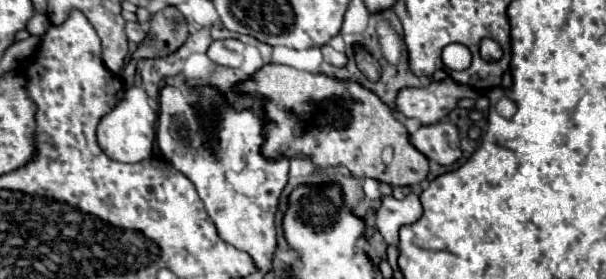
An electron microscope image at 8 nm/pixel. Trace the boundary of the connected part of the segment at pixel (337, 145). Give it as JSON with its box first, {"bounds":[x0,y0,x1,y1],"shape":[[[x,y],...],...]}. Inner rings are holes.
{"bounds":[235,63,429,187],"shape":[[[267,63],[253,77],[237,83],[235,91],[251,95],[257,105],[263,107],[267,119],[263,127],[263,157],[267,159],[283,159],[283,155],[289,159],[309,157],[317,169],[347,167],[357,179],[371,177],[393,187],[415,185],[427,177],[429,161],[409,143],[405,125],[393,115],[389,105],[385,105],[371,89],[357,81],[297,71],[279,63]],[[311,107],[315,111],[315,123],[327,125],[325,129],[307,131],[307,115]],[[387,147],[393,149],[393,161],[389,167],[385,167],[381,161],[381,155]]]}

